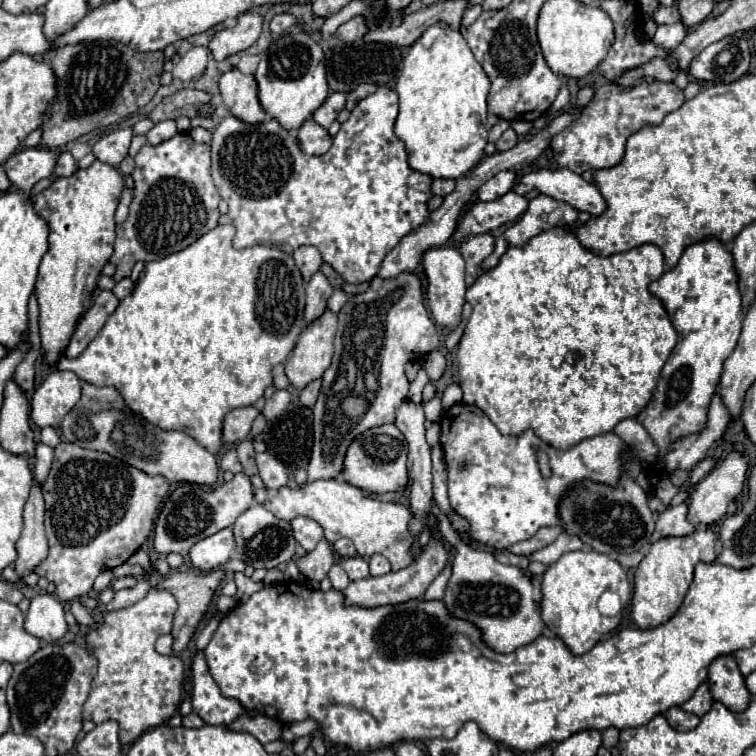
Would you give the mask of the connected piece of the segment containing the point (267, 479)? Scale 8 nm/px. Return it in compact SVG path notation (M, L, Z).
M259 452L255 456L259 476L263 478L263 484L267 488L281 488L287 484L287 468L269 452Z

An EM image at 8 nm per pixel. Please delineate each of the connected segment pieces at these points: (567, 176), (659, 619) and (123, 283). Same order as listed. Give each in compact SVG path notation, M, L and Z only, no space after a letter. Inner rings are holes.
M541 168L529 172L519 178L513 190L517 194L527 194L533 188L537 188L545 196L567 202L577 210L589 212L591 216L599 216L605 210L605 200L595 188L595 184L585 182L579 174L571 172L569 168Z
M699 526L693 534L683 538L661 538L651 544L649 554L635 570L635 590L631 602L631 618L639 628L655 628L665 624L681 606L687 588L693 580L697 562L715 560L715 534L707 526Z
M125 278L125 280L119 280L113 288L111 288L111 292L113 292L113 296L117 296L119 300L123 300L131 290L133 290L133 280L131 278Z

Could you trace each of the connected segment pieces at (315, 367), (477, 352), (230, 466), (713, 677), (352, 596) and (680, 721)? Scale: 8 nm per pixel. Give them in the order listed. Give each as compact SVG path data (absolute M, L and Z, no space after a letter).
M329 308L313 320L297 338L295 350L285 362L289 382L301 390L305 384L323 376L333 358L333 338L337 330L337 314Z
M569 226L563 228L551 228L547 232L541 232L539 236L531 238L527 244L519 248L509 248L499 266L495 266L489 272L483 272L475 284L467 290L467 302L473 306L473 314L465 326L465 332L459 342L457 350L457 362L459 362L459 378L463 388L463 402L465 404L477 404L499 428L501 434L517 436L525 432L527 428L533 428L535 434L559 450L569 450L571 446L579 444L585 438L593 438L605 432L611 432L621 420L637 416L647 402L653 396L653 390L657 386L659 374L667 358L671 356L671 350L677 344L677 332L669 320L669 314L663 306L663 302L649 292L649 284L657 280L665 272L665 260L661 250L655 244L643 244L637 248L631 248L627 252L619 252L607 258L591 254L587 248L581 246L577 236L569 230Z
M233 448L221 454L221 458L219 458L219 466L221 466L221 470L231 470L233 474L241 472L241 464L239 464L237 454L235 454L235 450L233 450Z
M733 656L713 660L709 668L709 690L713 700L725 704L733 712L743 712L749 706L751 694Z
M433 528L427 548L423 550L423 554L409 568L403 568L399 572L389 572L389 574L377 576L377 578L371 576L371 578L365 578L365 580L351 582L349 588L341 590L341 594L345 596L345 604L357 604L361 608L379 608L379 606L385 606L385 604L403 604L405 600L421 598L425 594L427 586L437 578L437 574L447 564L450 551L442 542L439 530Z
M671 708L667 714L667 720L669 720L669 724L675 728L675 730L693 730L697 724L699 724L699 716L695 716L695 714L689 714L689 712L685 712L685 710L681 710L681 708Z

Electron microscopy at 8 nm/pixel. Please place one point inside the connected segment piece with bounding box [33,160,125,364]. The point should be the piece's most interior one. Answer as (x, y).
(80, 210)

